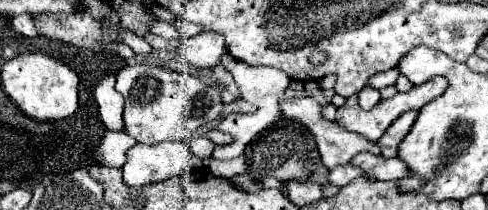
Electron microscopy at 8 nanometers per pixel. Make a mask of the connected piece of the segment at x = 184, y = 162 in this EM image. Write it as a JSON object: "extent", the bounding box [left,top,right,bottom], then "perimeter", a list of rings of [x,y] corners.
{"extent":[122,143,202,187],"perimeter":[[[136,143],[126,153],[126,163],[122,167],[124,181],[130,187],[142,187],[154,181],[166,181],[170,177],[186,175],[188,169],[202,167],[202,161],[192,155],[186,143],[158,143],[142,145]]]}

